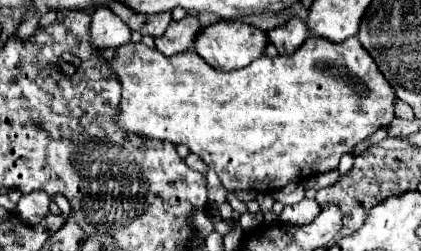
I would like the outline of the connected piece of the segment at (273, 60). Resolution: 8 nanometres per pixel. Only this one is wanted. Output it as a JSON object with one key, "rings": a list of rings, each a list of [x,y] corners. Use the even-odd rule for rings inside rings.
{"rings":[[[309,37],[301,49],[297,49],[297,53],[291,55],[277,55],[277,57],[259,57],[257,61],[253,61],[253,65],[247,65],[245,69],[237,69],[233,73],[221,73],[217,69],[213,69],[211,65],[205,65],[205,61],[201,61],[201,57],[197,57],[197,53],[193,53],[193,49],[185,51],[185,53],[177,53],[173,57],[165,57],[161,51],[147,47],[145,43],[127,43],[123,47],[119,47],[117,57],[111,61],[113,71],[117,73],[121,85],[123,85],[123,97],[121,97],[121,113],[119,113],[119,125],[127,127],[131,131],[137,131],[145,137],[151,139],[161,139],[161,141],[171,141],[171,143],[183,143],[187,145],[195,155],[199,155],[203,159],[203,163],[211,169],[215,169],[215,173],[219,175],[223,187],[227,191],[237,191],[237,189],[249,189],[255,193],[269,193],[269,191],[277,191],[283,189],[289,183],[301,183],[309,177],[321,175],[321,173],[329,173],[337,167],[341,155],[349,153],[355,149],[355,145],[359,145],[361,141],[369,139],[377,129],[385,127],[389,121],[393,121],[393,107],[397,101],[397,95],[393,93],[393,87],[389,85],[389,81],[385,81],[385,77],[381,75],[381,71],[377,69],[375,61],[371,59],[371,55],[361,47],[361,43],[357,41],[357,37],[351,37],[349,41],[345,41],[343,45],[335,45],[331,41],[325,41],[321,37]]]}

